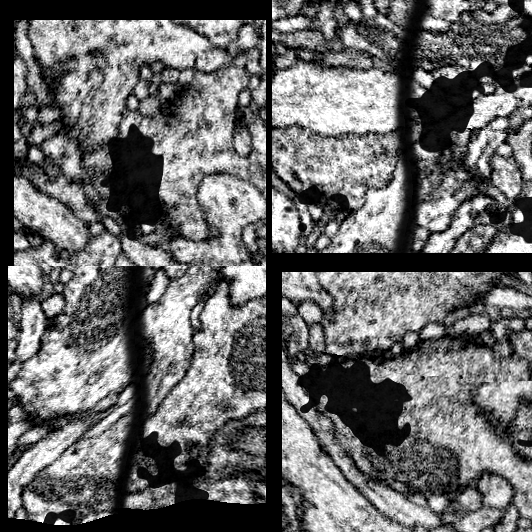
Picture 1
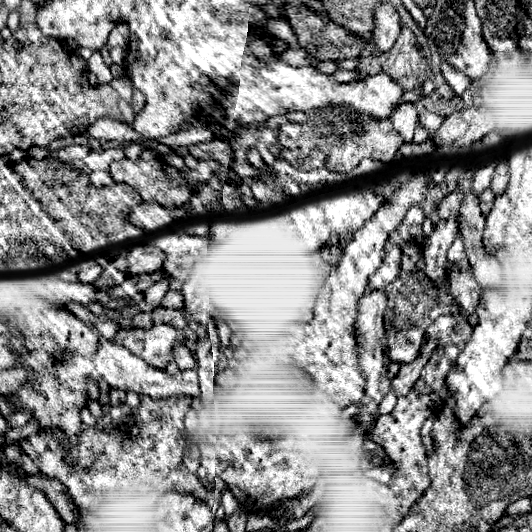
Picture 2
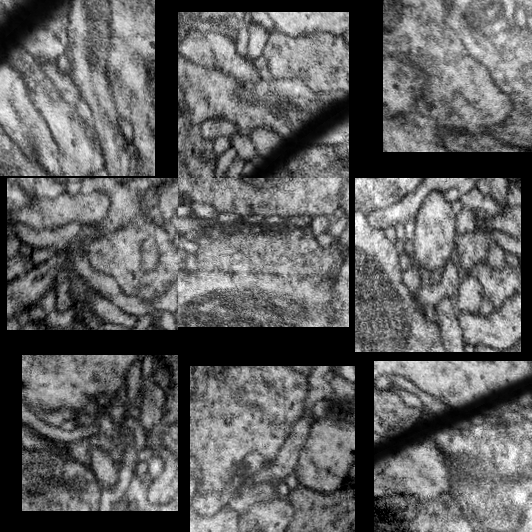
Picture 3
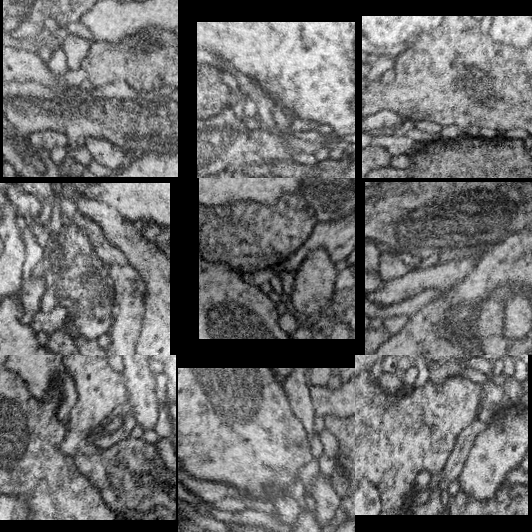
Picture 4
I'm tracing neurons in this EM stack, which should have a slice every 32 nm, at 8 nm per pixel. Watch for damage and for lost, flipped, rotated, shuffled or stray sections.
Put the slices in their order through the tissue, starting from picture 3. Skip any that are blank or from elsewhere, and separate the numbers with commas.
3, 4, 2, 1

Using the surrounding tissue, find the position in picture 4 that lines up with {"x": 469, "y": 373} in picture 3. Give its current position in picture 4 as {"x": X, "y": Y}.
{"x": 283, "y": 58}

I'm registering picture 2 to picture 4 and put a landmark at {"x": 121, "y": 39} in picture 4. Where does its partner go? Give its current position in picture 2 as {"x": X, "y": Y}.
{"x": 363, "y": 119}

